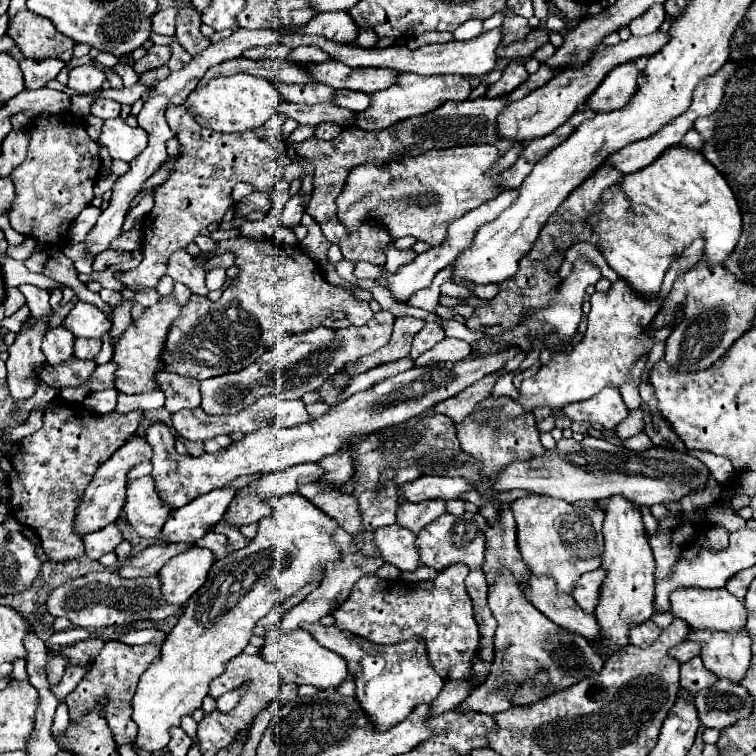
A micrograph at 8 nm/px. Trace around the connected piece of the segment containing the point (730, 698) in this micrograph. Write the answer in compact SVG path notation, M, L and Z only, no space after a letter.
M717 680L711 688L701 690L695 696L695 706L697 706L699 720L701 720L703 726L723 730L723 728L727 728L727 726L735 724L737 720L747 718L751 714L751 696L741 684L733 684L733 682L727 682L727 680Z

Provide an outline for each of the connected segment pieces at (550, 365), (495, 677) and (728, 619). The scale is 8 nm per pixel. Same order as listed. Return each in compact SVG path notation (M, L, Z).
M693 242L683 254L679 254L679 258L675 258L675 264L671 264L667 270L663 286L659 290L659 298L655 298L655 302L643 302L639 294L631 294L631 286L627 286L627 282L623 282L621 278L611 284L607 292L595 292L591 296L591 312L583 340L575 344L569 352L555 354L555 358L543 364L535 376L523 380L519 388L519 398L509 400L503 406L499 426L519 414L535 410L537 406L549 406L553 410L559 410L571 402L593 398L607 384L619 386L629 376L629 366L639 358L639 354L649 353L655 342L659 342L649 339L647 332L653 332L653 320L659 314L663 298L671 290L675 278L679 273L686 272L695 262L699 262L699 254L703 254L703 242Z
M503 574L495 586L489 586L487 606L499 624L495 634L495 660L491 674L455 710L475 710L483 714L505 712L513 706L509 696L515 694L517 684L533 680L541 664L547 664L549 670L549 692L569 688L603 668L603 658L583 636L563 632L557 624L547 620L545 614L541 614L531 602L527 602L527 598L523 598L523 594L519 594L519 586L515 586L507 574Z
M675 590L671 594L671 614L691 628L739 630L747 622L741 600L723 590Z

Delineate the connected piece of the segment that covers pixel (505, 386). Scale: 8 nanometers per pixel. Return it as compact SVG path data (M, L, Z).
M505 374L501 380L497 380L497 384L493 386L493 392L491 392L495 398L499 396L509 396L509 398L515 398L517 394L517 388L513 386L513 374Z

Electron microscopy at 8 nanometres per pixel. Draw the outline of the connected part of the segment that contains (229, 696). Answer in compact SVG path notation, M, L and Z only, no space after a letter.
M239 688L239 690L233 690L233 692L227 692L227 694L219 696L219 698L217 698L217 708L219 708L221 712L233 710L233 708L237 706L237 702L239 702L239 698L241 698L243 692L245 692L245 688Z

